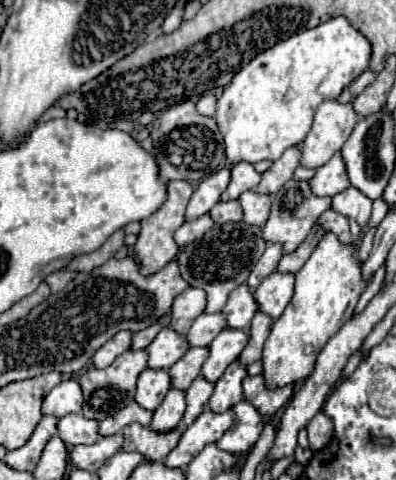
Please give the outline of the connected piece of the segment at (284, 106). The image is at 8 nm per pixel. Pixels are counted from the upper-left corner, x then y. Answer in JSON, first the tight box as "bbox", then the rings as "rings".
{"bbox":[215,16,371,162],"rings":[[[343,16],[331,18],[311,30],[303,30],[293,34],[291,38],[275,44],[263,54],[255,56],[243,70],[239,70],[231,84],[225,86],[223,96],[217,100],[215,120],[225,140],[227,160],[237,162],[259,162],[259,160],[277,160],[287,148],[303,142],[313,124],[315,108],[323,100],[335,100],[359,74],[369,68],[371,44],[369,40],[355,30]]]}

